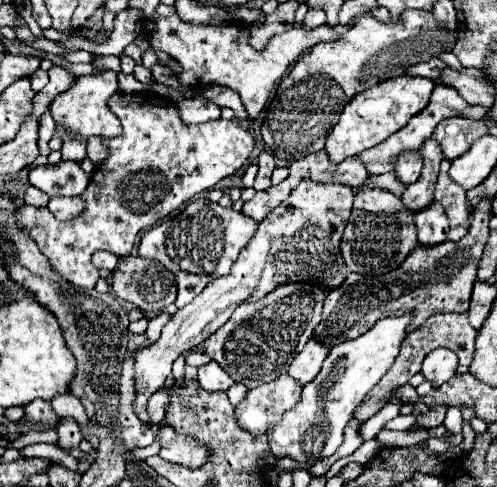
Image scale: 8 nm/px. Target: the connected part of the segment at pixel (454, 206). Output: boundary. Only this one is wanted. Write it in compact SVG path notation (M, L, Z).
M444 159L440 165L440 175L438 175L438 185L436 185L436 201L444 205L444 211L448 213L450 221L450 241L460 241L466 235L464 223L468 223L468 213L466 213L466 191L460 189L450 177L448 177L450 163Z

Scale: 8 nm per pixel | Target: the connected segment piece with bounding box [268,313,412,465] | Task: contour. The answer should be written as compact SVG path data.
M412 315L386 317L380 319L370 331L354 341L344 341L336 345L314 381L304 385L300 401L294 409L284 413L284 417L268 427L270 451L276 459L290 457L296 463L316 463L324 457L334 455L344 439L344 427L352 419L354 409L362 403L364 395L384 377L400 351L406 337L406 327Z

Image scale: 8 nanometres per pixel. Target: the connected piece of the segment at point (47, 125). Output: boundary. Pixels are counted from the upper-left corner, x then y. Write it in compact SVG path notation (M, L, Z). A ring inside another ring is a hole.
M50 111L44 113L44 117L40 119L40 139L38 139L38 147L40 147L40 153L42 155L50 155L50 147L48 147L48 141L54 137L54 121L50 117Z

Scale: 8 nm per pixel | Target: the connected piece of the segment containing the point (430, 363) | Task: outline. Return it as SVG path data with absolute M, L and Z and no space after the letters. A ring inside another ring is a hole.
M434 349L432 353L428 353L422 361L422 375L426 381L432 383L434 387L434 371L450 371L450 367L458 367L458 359L456 353L452 353L450 349Z

